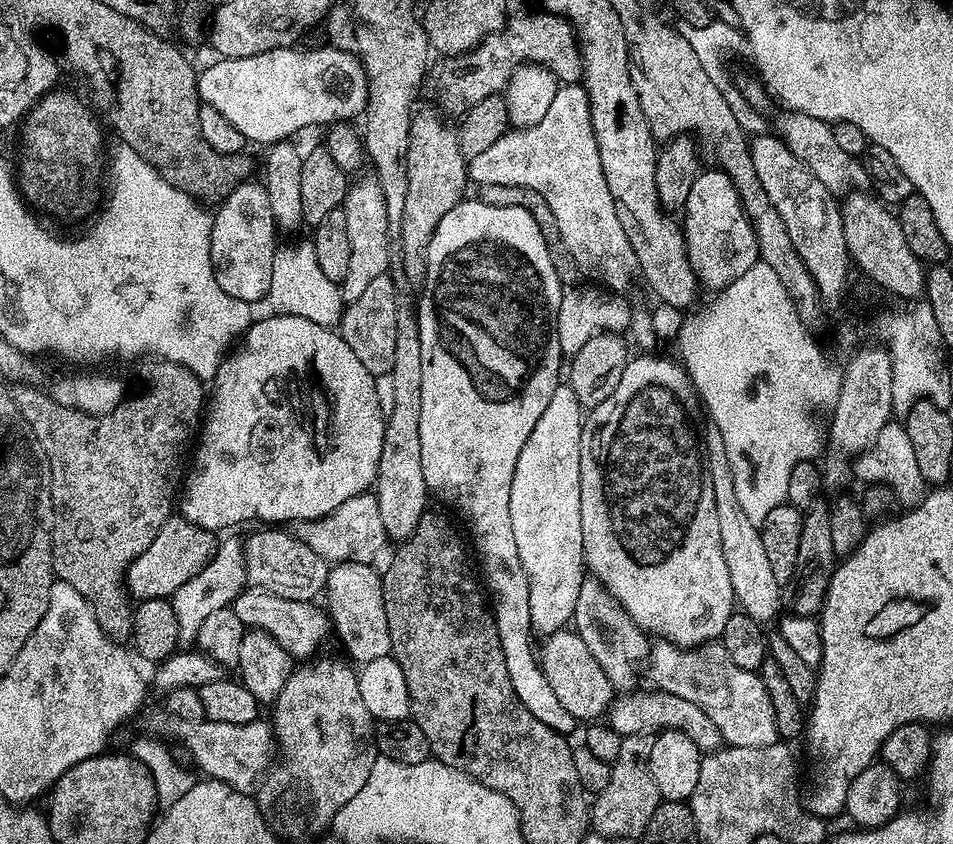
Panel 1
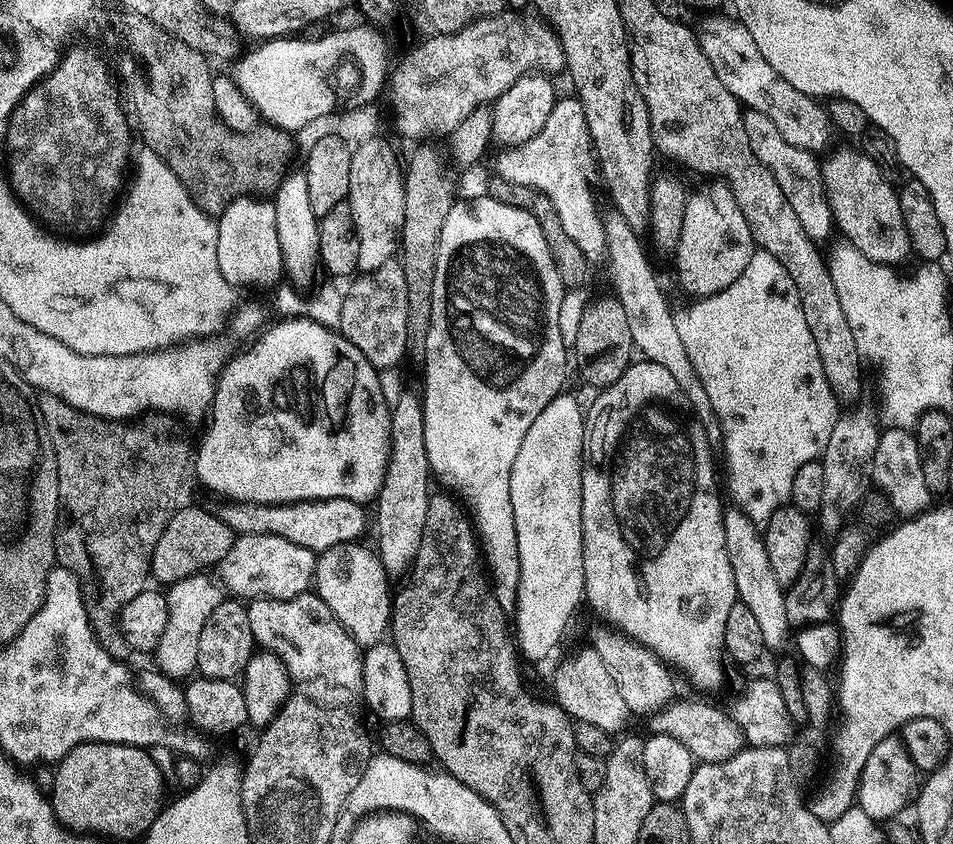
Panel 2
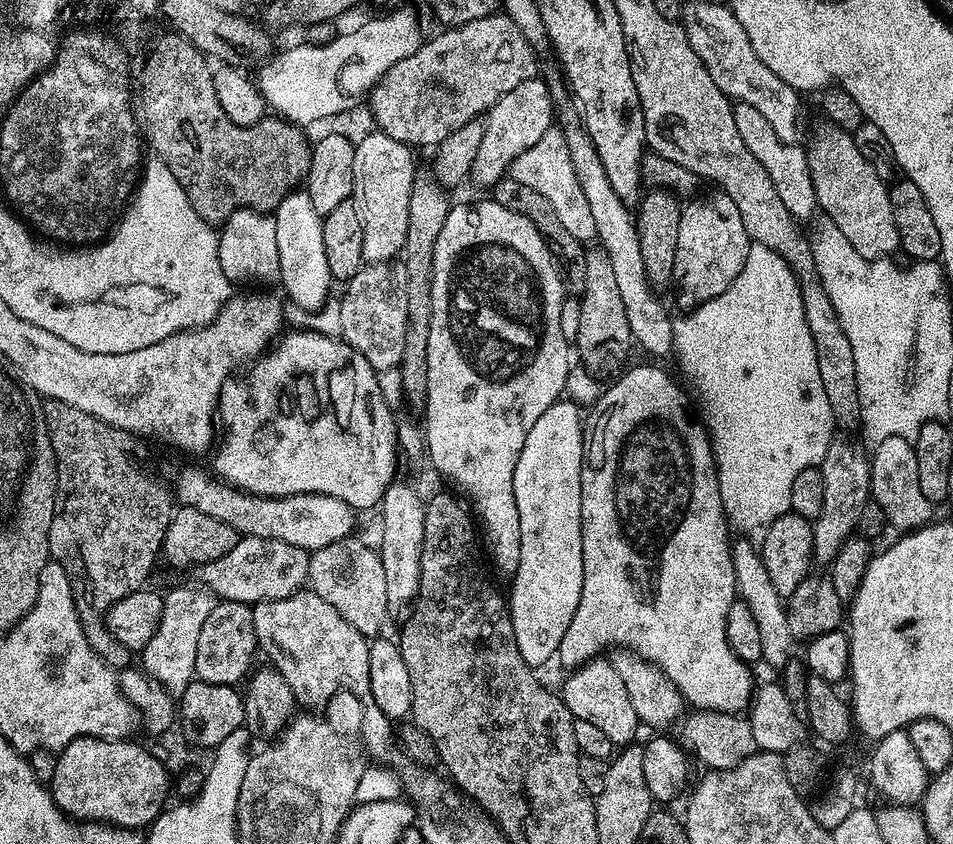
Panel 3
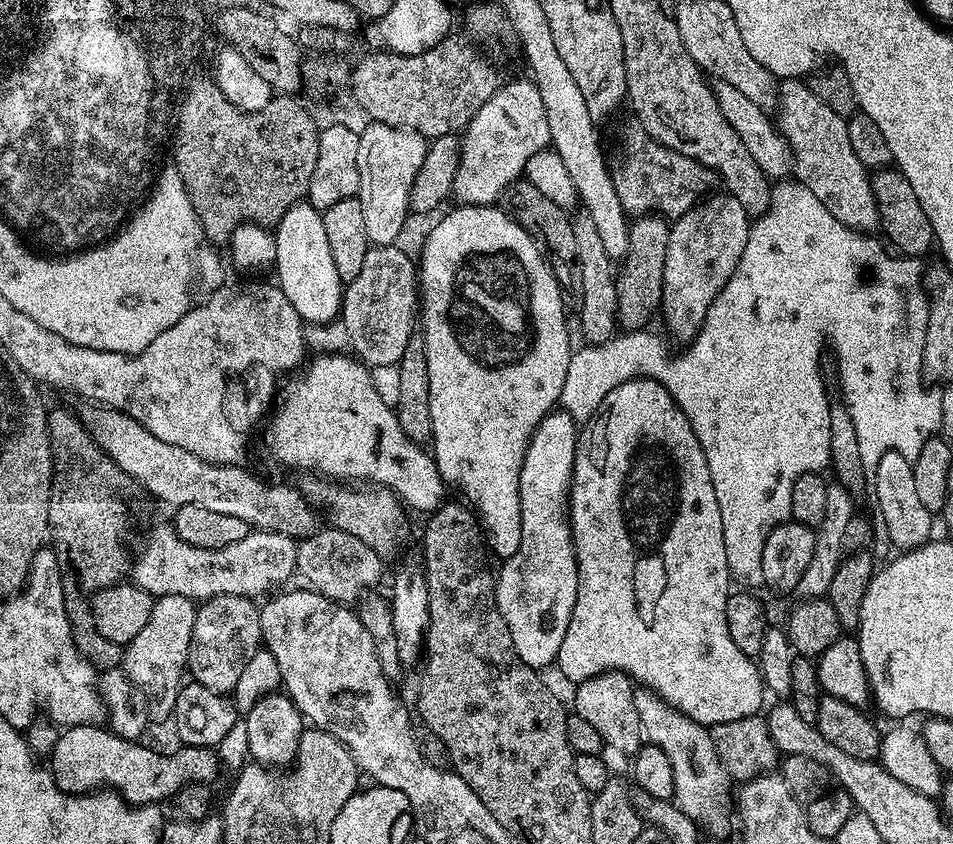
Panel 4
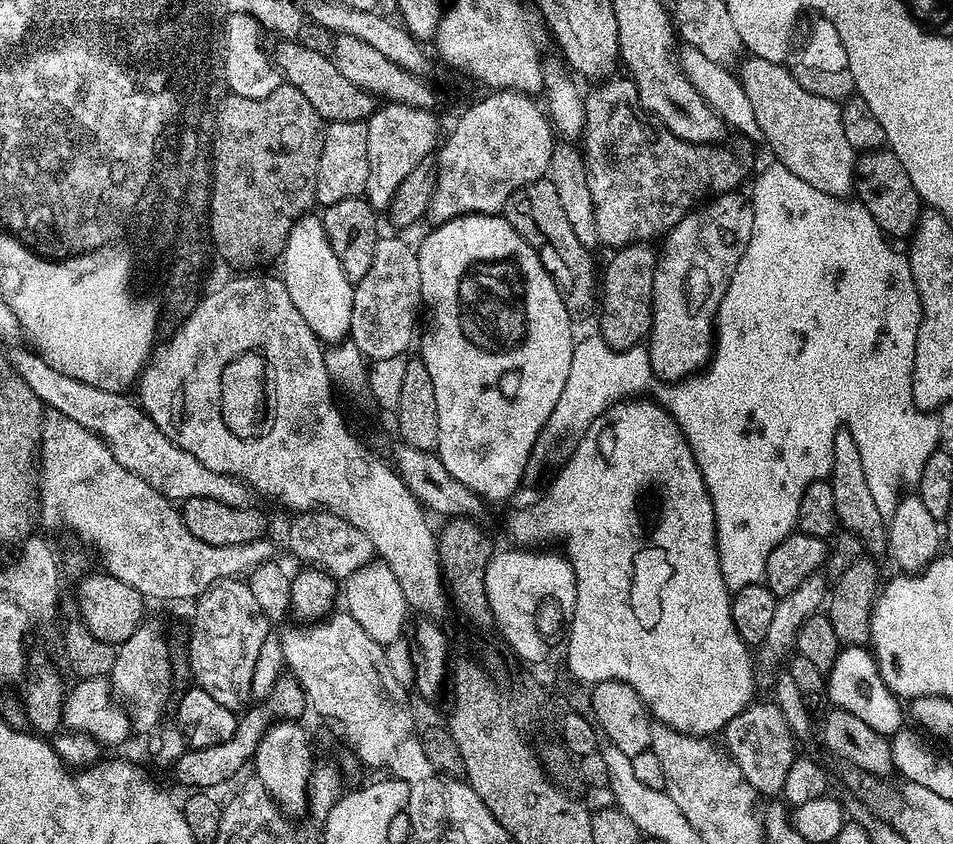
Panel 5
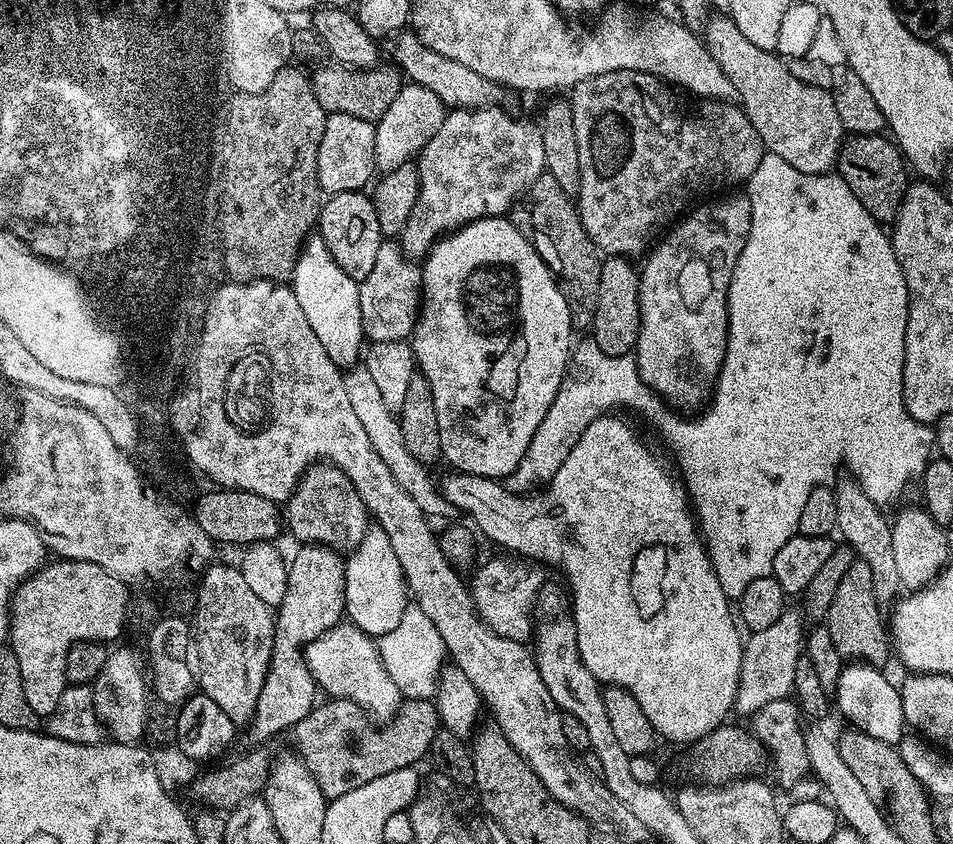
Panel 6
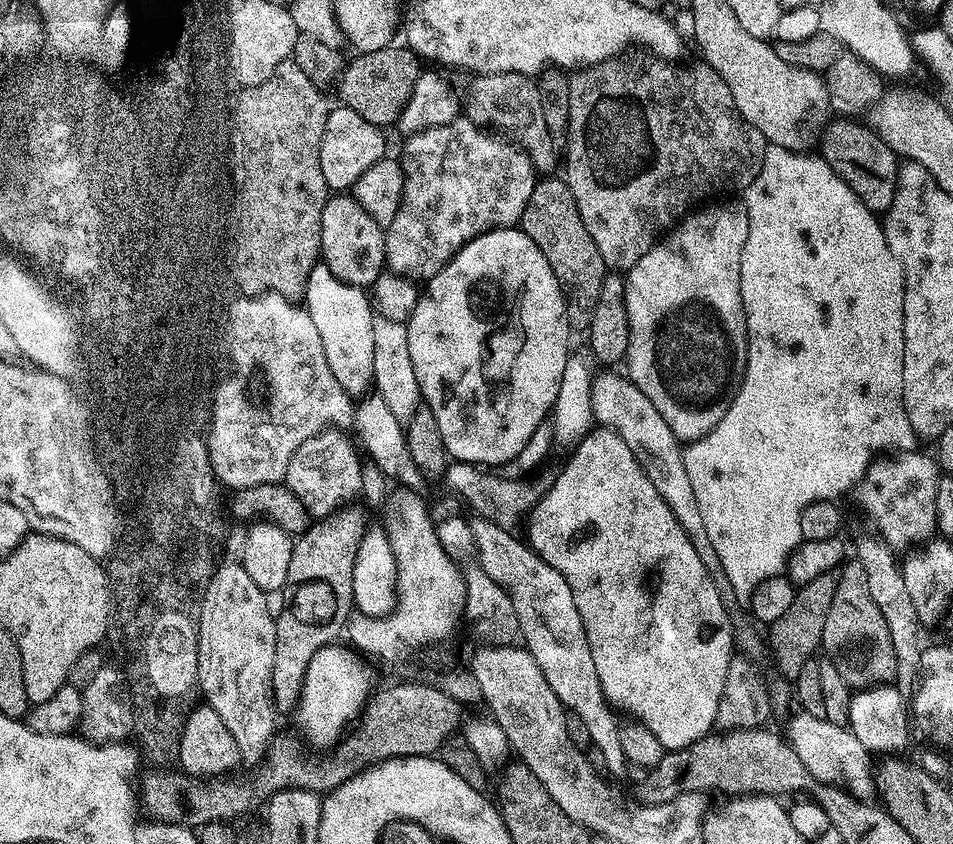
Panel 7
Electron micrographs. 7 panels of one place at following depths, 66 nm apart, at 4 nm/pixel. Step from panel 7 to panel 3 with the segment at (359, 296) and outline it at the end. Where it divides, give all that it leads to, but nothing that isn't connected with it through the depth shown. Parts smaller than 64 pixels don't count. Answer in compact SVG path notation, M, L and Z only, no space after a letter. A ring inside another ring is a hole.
M293 190L281 204L277 204L274 217L277 224L279 283L284 284L297 309L315 312L330 298L328 287L334 284L330 266L326 266L326 250L322 246L324 221L310 203L307 191Z

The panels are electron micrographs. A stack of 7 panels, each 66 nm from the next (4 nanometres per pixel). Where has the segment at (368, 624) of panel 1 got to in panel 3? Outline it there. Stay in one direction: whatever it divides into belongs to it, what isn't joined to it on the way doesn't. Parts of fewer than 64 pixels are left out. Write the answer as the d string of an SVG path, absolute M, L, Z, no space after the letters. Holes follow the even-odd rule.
M357 538L339 540L322 550L311 553L308 558L307 583L311 591L330 602L342 616L364 637L376 638L381 635L390 609L386 598L386 570L382 570L380 553L375 547L367 548Z

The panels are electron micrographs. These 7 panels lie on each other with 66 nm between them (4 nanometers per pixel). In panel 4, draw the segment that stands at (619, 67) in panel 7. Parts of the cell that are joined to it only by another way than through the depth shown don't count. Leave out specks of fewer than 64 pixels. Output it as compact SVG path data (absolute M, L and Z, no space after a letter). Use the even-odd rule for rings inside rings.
M633 126L620 140L620 165L615 165L612 182L621 205L629 217L657 215L675 218L686 214L709 195L708 188L718 184L714 170L699 164L692 156L683 156L662 146L643 128Z

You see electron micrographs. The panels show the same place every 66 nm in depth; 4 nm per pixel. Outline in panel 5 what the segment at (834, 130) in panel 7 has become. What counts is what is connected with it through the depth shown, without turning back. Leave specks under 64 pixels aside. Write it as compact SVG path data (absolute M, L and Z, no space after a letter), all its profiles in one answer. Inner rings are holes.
M882 147L877 152L862 152L857 155L854 196L859 204L868 211L870 218L874 218L874 222L878 222L878 226L884 231L885 236L889 238L911 237L920 219L922 201L920 195L914 190L914 182L910 182L910 174L906 174L906 166L902 166L902 162L898 162L898 158L887 147Z

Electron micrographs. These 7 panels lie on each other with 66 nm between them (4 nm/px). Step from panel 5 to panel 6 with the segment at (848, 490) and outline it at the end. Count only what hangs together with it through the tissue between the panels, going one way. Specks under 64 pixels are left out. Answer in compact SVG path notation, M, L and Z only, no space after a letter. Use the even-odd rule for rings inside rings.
M854 478L837 479L834 484L838 502L838 522L836 532L839 539L856 551L862 562L870 566L870 575L874 578L874 598L882 606L888 606L901 595L902 585L898 578L896 559L894 558L894 538L889 517L884 517L885 509L876 504L870 494Z

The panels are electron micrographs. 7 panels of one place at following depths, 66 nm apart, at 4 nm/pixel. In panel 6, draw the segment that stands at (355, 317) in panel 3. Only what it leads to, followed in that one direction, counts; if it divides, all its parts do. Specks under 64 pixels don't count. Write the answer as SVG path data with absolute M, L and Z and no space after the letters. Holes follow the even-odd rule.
M384 241L378 248L377 261L369 277L359 285L359 309L365 337L371 343L409 339L422 306L423 273L421 267L405 255L397 241Z

